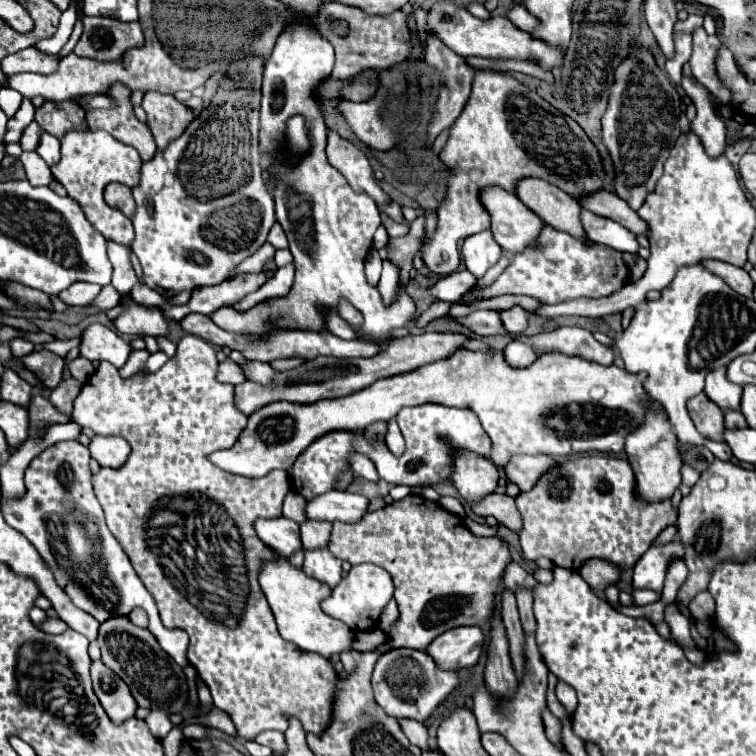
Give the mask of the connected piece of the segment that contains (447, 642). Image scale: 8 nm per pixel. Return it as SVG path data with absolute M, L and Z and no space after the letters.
M459 626L439 634L425 650L441 670L471 668L483 650L483 632L477 626Z

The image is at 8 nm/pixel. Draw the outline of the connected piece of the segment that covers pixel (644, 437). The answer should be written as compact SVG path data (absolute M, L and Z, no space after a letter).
M647 410L645 422L635 430L631 430L629 436L625 438L625 454L633 466L633 472L637 478L637 492L643 500L649 500L649 502L665 500L665 498L671 498L673 492L679 488L681 484L679 468L683 462L679 454L677 436L673 434L673 426L669 426L669 420L665 418L663 412Z

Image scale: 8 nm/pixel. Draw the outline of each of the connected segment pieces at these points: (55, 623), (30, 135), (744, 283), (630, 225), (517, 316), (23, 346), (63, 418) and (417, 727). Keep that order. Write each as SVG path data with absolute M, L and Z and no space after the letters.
M47 618L43 624L39 624L37 626L39 630L43 630L43 632L47 632L47 634L63 634L69 626L63 622L63 620L59 620L59 618Z
M31 122L31 124L25 128L25 132L21 134L21 140L19 140L21 148L27 150L27 152L35 150L35 148L37 148L37 142L39 142L39 134L41 134L41 126L39 126L37 122Z
M703 260L701 262L707 270L711 270L713 274L721 276L733 290L737 290L737 294L745 296L745 298L753 298L753 280L749 276L749 272L745 272L743 268L737 266L729 266L727 262L717 262L717 260Z
M597 190L597 194L589 194L589 198L585 198L585 202L579 202L579 204L585 210L591 210L593 214L599 214L599 216L619 222L621 226L625 226L633 234L645 234L645 230L647 230L645 222L637 216L637 212L631 210L629 204L613 192Z
M519 306L501 312L501 322L503 322L503 328L505 328L507 334L523 332L527 328L527 320L529 320L527 312L523 308L519 308Z
M15 338L15 340L11 340L11 350L13 350L13 356L21 358L21 356L25 356L25 354L33 352L33 344L31 344L31 342L27 342L27 340Z
M35 394L31 398L31 404L29 404L29 428L31 428L31 434L47 428L47 426L53 426L53 424L65 424L65 422L71 422L71 416L67 414L61 414L51 402L47 396L43 394Z
M401 718L399 724L401 724L401 730L409 738L411 744L415 744L423 750L429 748L427 746L427 728L423 726L423 722L417 722L417 720L411 720L411 718Z

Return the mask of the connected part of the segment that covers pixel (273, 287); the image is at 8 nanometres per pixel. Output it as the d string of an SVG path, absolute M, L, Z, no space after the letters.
M295 264L277 268L275 276L269 282L265 282L259 290L253 292L255 306L267 298L285 298L293 286L293 278L295 278Z

